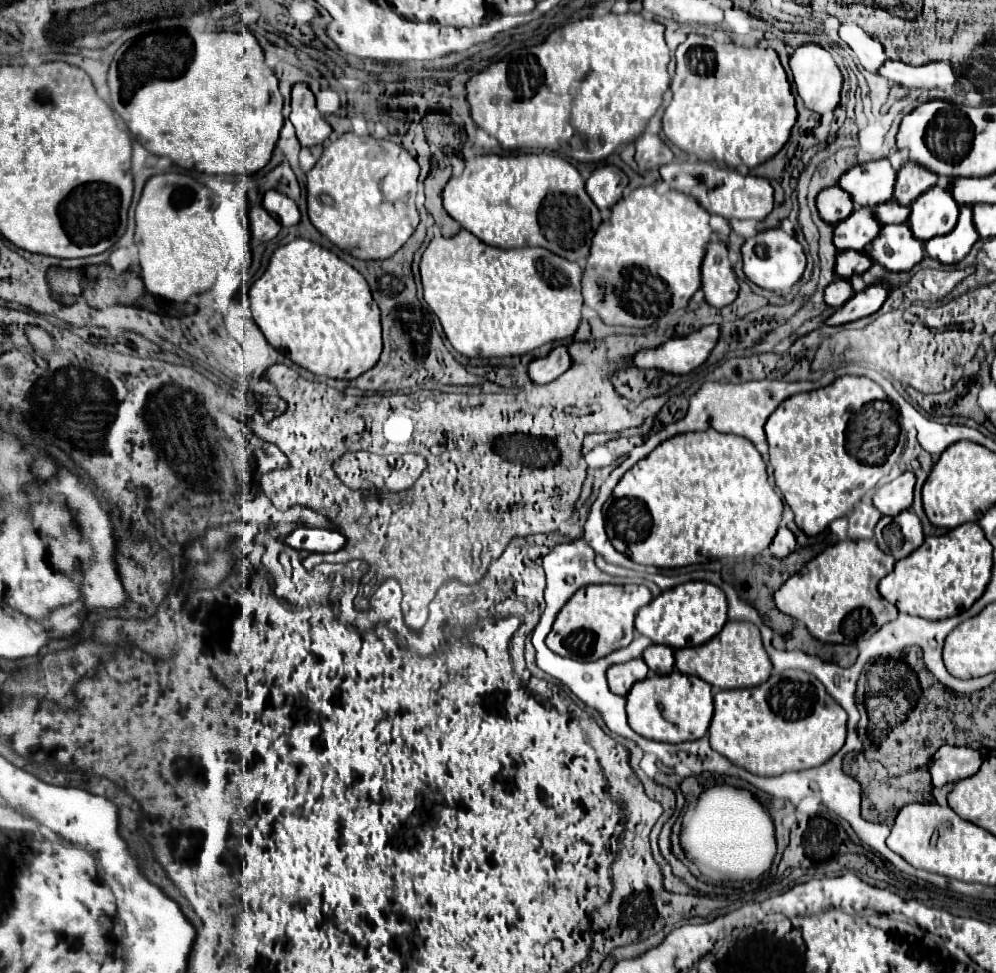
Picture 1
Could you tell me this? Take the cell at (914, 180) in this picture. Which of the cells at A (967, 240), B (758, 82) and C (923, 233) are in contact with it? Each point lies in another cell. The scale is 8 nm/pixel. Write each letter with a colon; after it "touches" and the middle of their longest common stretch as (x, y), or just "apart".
A: apart
B: apart
C: touches (924, 192)

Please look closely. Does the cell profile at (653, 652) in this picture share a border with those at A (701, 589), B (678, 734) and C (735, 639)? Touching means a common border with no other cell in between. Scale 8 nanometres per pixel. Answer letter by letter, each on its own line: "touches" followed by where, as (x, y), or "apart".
A: touches (664, 644)
B: touches (662, 674)
C: touches (674, 659)

